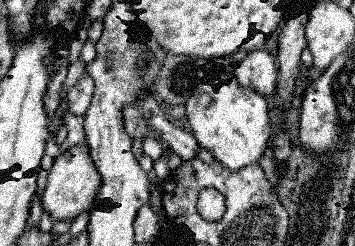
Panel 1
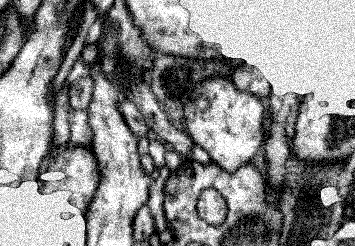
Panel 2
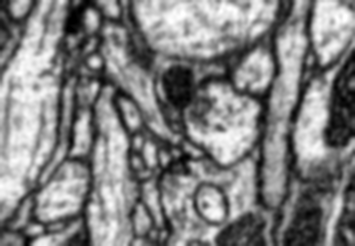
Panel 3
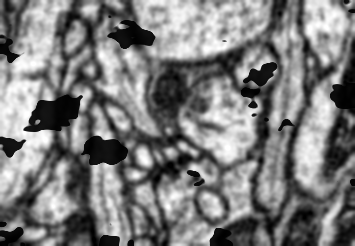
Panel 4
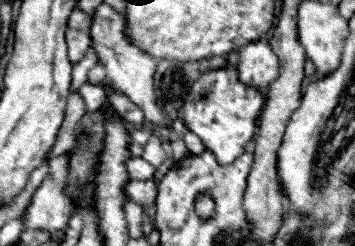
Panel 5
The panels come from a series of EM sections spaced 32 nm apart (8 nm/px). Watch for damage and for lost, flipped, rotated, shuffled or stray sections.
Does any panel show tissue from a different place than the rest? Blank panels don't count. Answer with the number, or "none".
none

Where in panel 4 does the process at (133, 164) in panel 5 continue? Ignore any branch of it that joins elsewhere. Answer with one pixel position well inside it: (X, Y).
(130, 174)

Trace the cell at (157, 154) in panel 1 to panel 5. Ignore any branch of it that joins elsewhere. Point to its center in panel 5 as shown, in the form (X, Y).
(154, 152)

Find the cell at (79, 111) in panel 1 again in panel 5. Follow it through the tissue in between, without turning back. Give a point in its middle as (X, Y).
(95, 95)

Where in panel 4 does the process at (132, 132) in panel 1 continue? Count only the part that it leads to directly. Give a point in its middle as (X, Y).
(119, 117)

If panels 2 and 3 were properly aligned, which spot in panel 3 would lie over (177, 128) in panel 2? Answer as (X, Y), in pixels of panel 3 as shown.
(174, 127)

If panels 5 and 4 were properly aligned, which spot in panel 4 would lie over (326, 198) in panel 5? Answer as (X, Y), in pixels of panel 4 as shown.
(327, 192)

